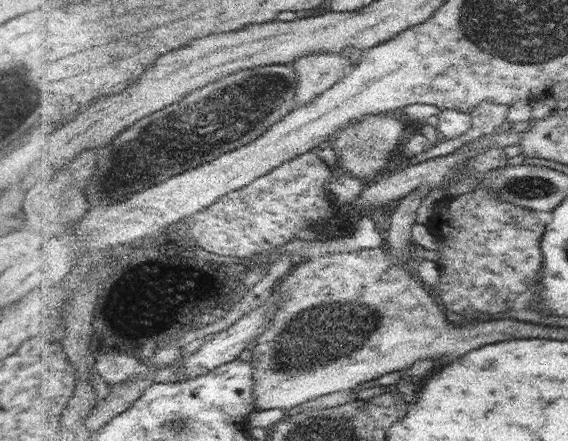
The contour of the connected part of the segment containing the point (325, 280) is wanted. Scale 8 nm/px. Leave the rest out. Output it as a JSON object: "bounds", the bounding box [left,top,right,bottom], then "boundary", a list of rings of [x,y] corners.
{"bounds":[253,248,547,410],"boundary":[[[383,248],[379,249],[362,249],[358,252],[342,252],[341,254],[329,254],[321,258],[315,258],[313,260],[305,260],[303,262],[296,262],[296,267],[292,269],[290,273],[284,276],[281,281],[274,288],[274,293],[282,299],[282,305],[280,305],[279,313],[274,319],[274,323],[271,327],[268,327],[267,333],[260,338],[253,351],[253,367],[255,367],[255,397],[256,397],[256,409],[257,410],[269,410],[269,409],[286,409],[290,410],[297,405],[303,405],[307,401],[313,401],[317,397],[324,397],[331,393],[347,390],[348,392],[357,389],[359,385],[367,381],[373,381],[375,379],[381,379],[385,377],[387,373],[395,373],[395,371],[409,370],[415,363],[419,362],[419,359],[439,359],[443,355],[451,355],[455,353],[457,357],[463,357],[467,353],[471,353],[473,349],[479,349],[487,343],[495,343],[495,341],[509,341],[509,339],[526,339],[526,338],[538,338],[543,335],[543,338],[547,338],[547,331],[535,331],[531,323],[519,325],[519,321],[515,321],[513,318],[505,318],[492,320],[487,322],[481,322],[479,326],[464,325],[458,326],[455,323],[449,321],[447,317],[447,311],[444,306],[437,302],[437,298],[432,292],[429,292],[429,287],[421,278],[419,278],[417,272],[413,272],[409,268],[408,264],[399,265],[396,263],[395,256],[392,254],[391,249],[385,251]]]}

